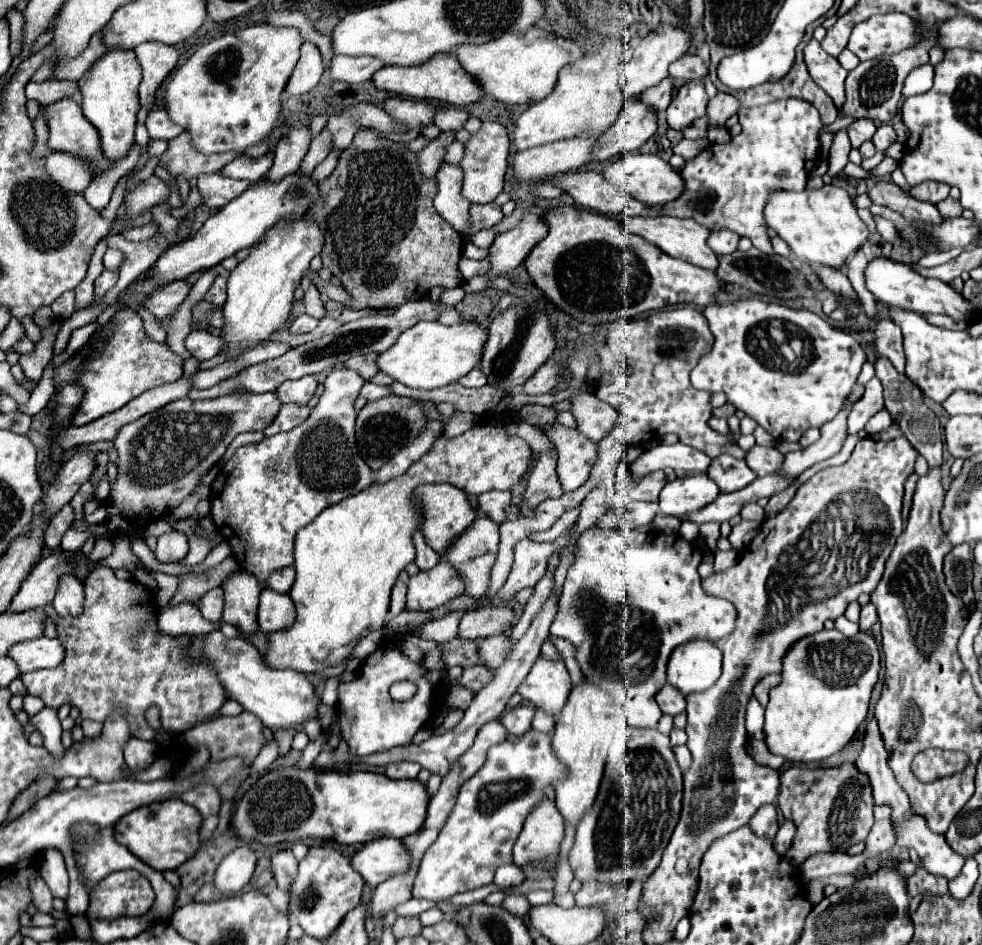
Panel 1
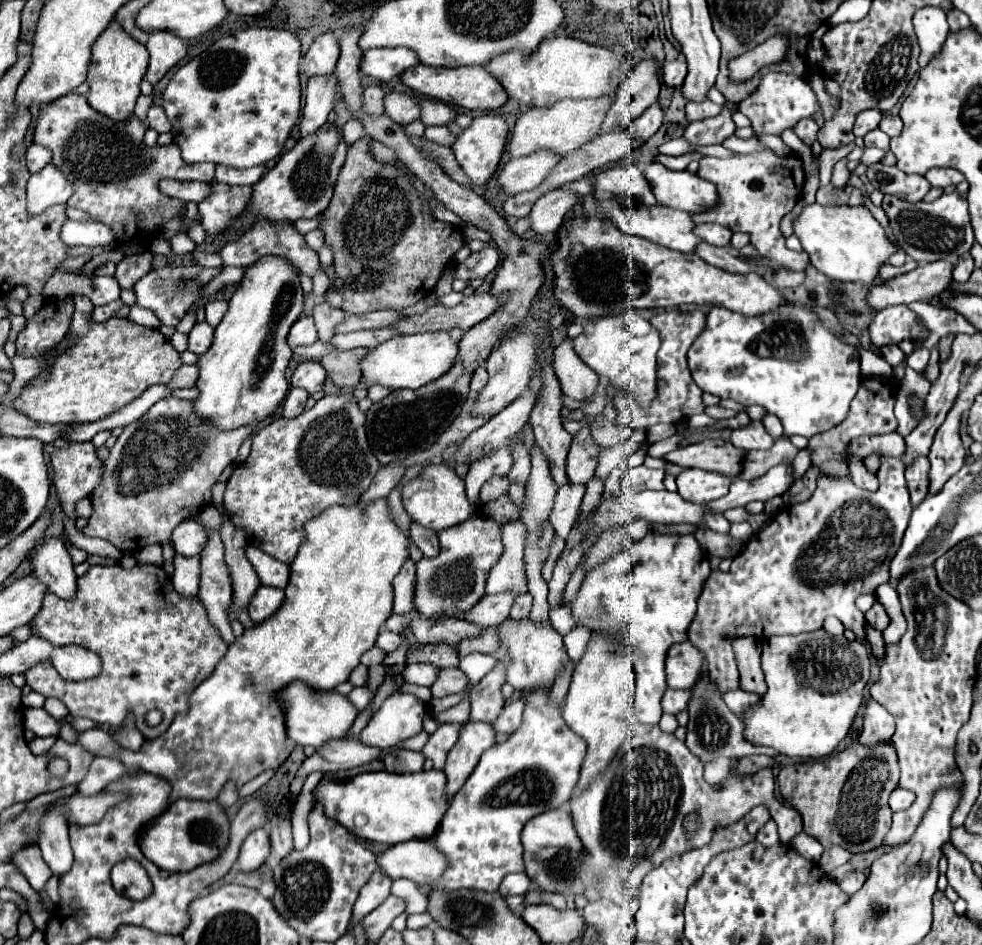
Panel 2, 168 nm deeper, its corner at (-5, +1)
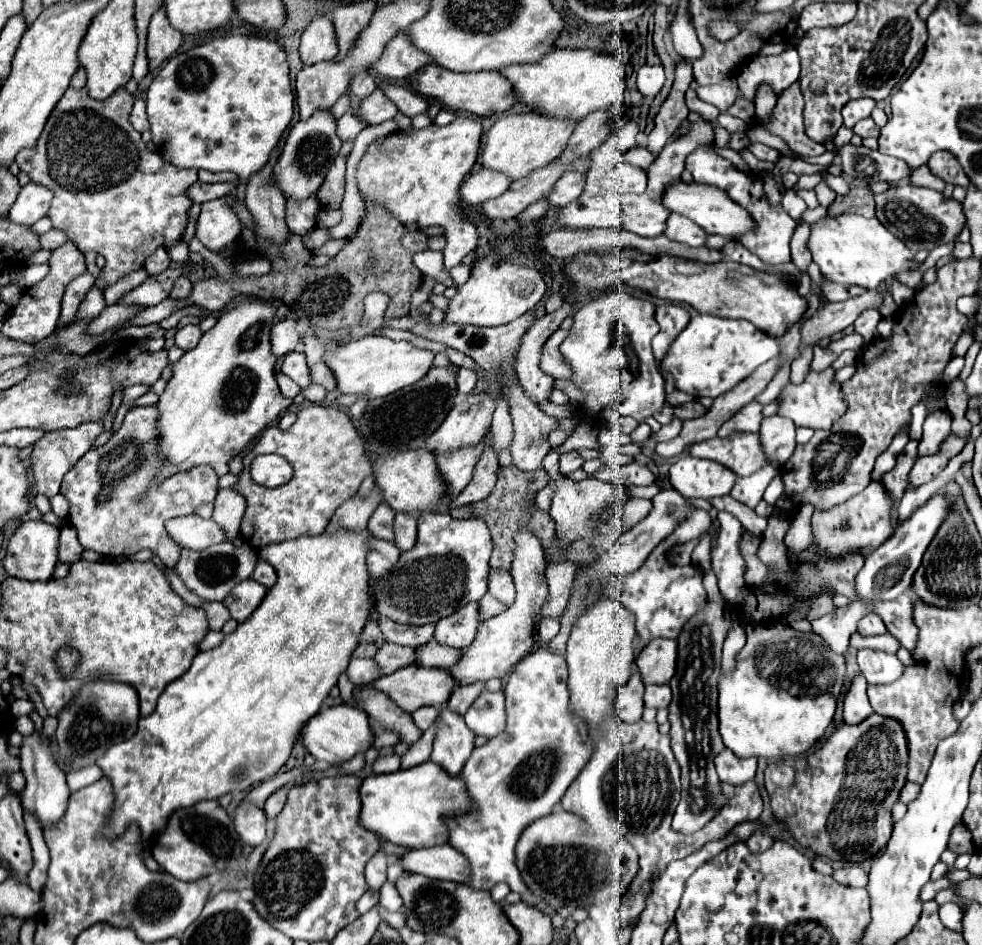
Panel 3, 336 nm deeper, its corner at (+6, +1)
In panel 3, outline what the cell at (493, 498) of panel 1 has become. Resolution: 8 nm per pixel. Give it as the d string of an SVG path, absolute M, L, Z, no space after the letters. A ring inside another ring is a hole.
M489 433L483 443L485 443L485 449L483 449L479 461L475 463L473 479L471 479L471 483L459 493L459 497L455 497L455 499L451 501L451 505L449 505L451 509L463 507L463 505L469 505L469 503L475 503L475 501L485 499L485 497L491 493L491 489L493 489L493 485L495 485L495 481L497 481L499 463L497 463L497 455L495 455L495 451L493 451L493 435Z

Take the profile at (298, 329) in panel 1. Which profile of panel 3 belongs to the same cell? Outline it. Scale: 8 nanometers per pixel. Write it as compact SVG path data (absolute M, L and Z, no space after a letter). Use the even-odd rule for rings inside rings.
M285 319L277 325L273 325L273 329L271 329L271 351L277 357L283 357L295 349L299 339L301 337L297 331L297 323L293 319Z

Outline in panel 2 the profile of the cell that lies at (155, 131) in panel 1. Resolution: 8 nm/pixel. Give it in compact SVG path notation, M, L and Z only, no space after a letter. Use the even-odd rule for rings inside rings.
M152 105L152 107L148 109L148 123L150 123L150 127L156 129L158 133L168 133L168 131L172 131L172 123L168 121L168 117L166 117L166 113L164 113L162 107Z

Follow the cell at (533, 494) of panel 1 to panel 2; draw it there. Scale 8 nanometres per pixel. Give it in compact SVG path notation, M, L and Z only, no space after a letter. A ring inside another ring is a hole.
M550 365L544 367L542 371L542 379L544 379L544 385L540 389L540 395L538 395L538 403L536 403L536 409L532 411L530 415L530 425L532 425L532 431L534 431L535 443L542 449L544 457L550 461L550 473L552 473L552 479L558 487L566 485L568 479L566 479L566 455L568 455L568 449L570 449L570 441L572 441L572 435L562 427L562 417L560 417L560 409L562 409L562 391L560 391L560 383L554 375L554 369Z

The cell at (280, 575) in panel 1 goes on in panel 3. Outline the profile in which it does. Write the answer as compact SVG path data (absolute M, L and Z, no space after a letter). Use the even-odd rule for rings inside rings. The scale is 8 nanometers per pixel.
M259 559L257 567L255 567L255 573L253 573L253 579L255 579L257 583L261 583L261 585L265 585L265 587L269 589L269 587L275 585L275 581L277 581L277 573L275 573L273 567L269 567L265 561Z

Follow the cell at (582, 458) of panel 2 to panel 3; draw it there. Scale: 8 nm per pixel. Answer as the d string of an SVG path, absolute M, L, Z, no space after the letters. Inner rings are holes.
M569 451L559 457L559 471L563 475L569 475L569 473L581 469L581 465L583 465L583 457L577 451Z

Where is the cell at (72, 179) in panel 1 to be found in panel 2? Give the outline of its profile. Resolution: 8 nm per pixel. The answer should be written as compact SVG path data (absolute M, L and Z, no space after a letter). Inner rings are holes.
M48 163L42 171L34 173L28 181L28 213L42 213L46 207L66 203L74 193L74 183Z

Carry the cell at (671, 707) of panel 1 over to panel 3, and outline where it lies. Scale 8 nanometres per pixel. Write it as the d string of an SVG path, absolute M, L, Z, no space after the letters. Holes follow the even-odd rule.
M647 685L643 701L645 701L645 707L661 709L669 705L669 697L671 697L669 685Z

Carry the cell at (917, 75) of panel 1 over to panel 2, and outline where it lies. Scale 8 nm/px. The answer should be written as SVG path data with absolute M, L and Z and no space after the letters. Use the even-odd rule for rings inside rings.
M924 7L918 9L914 15L914 31L920 43L920 59L918 65L924 69L942 49L948 37L948 23L946 13L938 7Z

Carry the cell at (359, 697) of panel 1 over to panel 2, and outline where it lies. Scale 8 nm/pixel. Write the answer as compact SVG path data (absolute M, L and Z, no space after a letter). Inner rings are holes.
M390 695L360 733L360 741L378 749L394 747L422 731L426 713L426 703L416 695Z

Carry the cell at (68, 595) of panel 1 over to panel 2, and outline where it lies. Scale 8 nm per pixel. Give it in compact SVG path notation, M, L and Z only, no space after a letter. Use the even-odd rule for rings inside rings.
M50 539L44 545L40 545L34 551L32 557L32 565L34 565L34 575L48 585L50 591L54 591L54 595L58 595L60 599L74 599L78 593L78 585L76 585L76 573L74 573L74 565L70 561L70 555L64 547L64 543L60 539Z

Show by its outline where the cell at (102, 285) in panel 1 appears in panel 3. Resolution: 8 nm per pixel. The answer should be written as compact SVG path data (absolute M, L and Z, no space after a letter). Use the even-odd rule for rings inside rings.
M91 287L89 289L89 293L87 293L87 297L83 299L83 303L79 305L79 311L77 311L77 315L75 315L75 321L73 323L77 323L77 321L83 321L83 319L93 319L93 317L97 317L101 311L103 311L103 307L105 307L105 299L103 299L103 293L101 291L97 291L95 287Z

